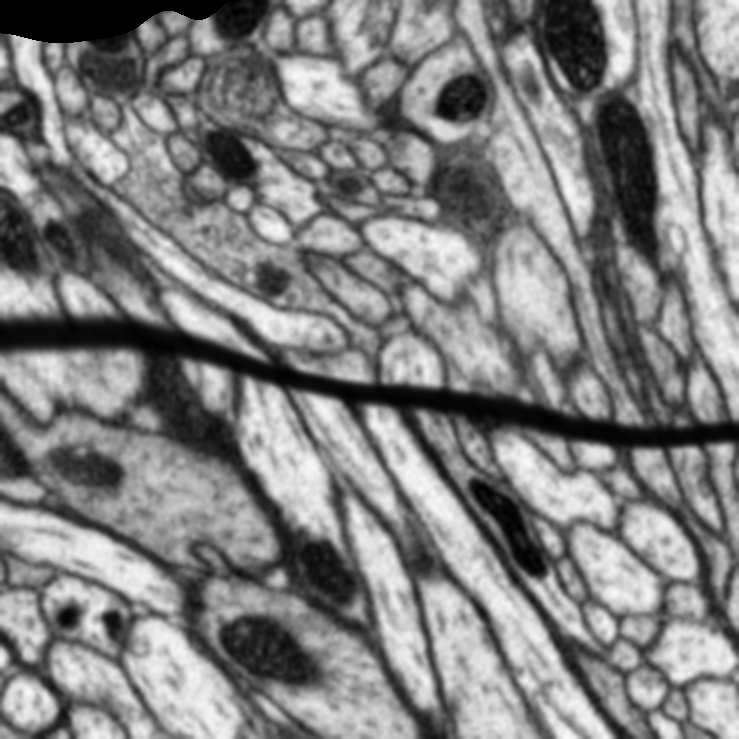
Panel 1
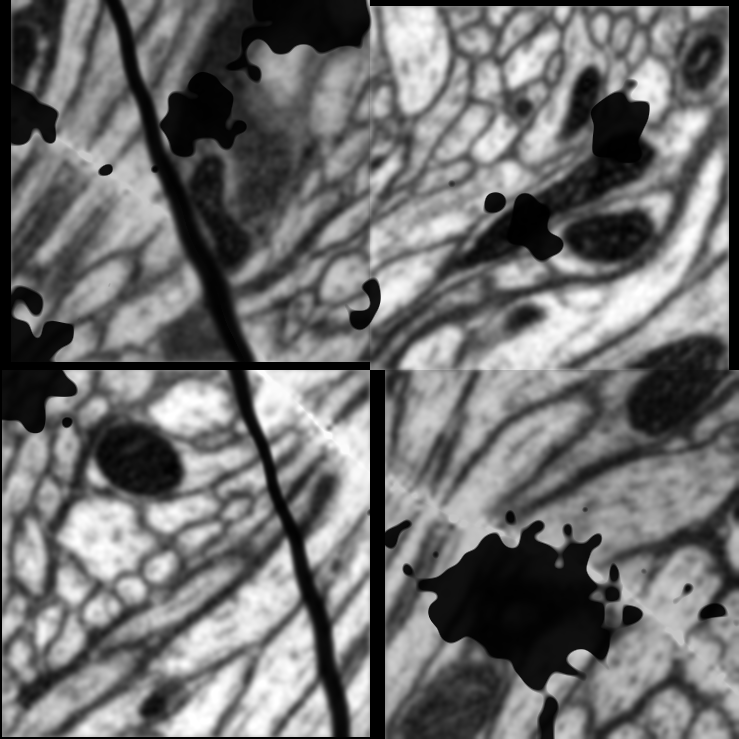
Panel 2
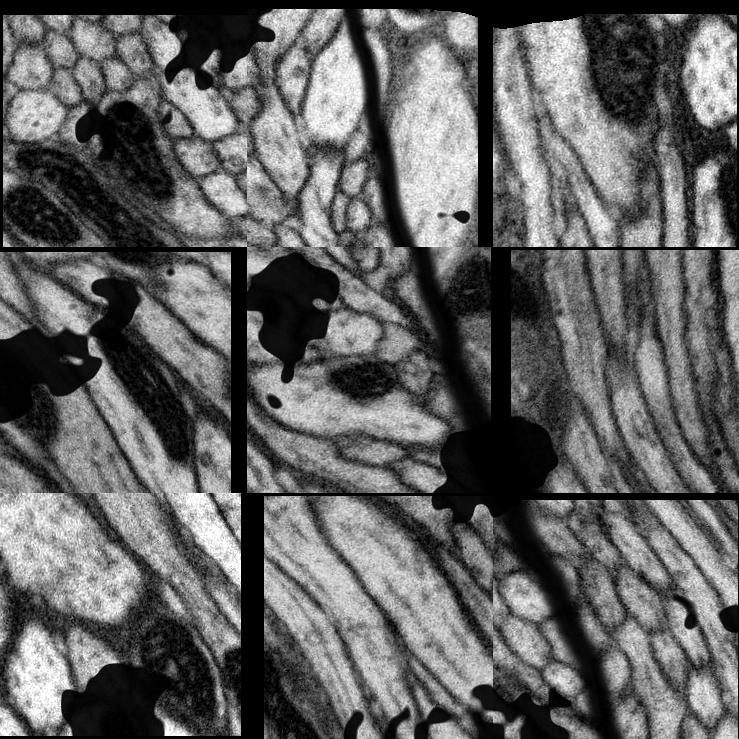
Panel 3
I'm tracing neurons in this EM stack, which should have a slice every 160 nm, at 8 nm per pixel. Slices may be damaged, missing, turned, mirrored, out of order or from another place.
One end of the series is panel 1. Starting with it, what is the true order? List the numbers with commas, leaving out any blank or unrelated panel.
1, 2, 3

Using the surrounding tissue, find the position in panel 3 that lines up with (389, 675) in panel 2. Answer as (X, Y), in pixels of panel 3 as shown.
(324, 707)

